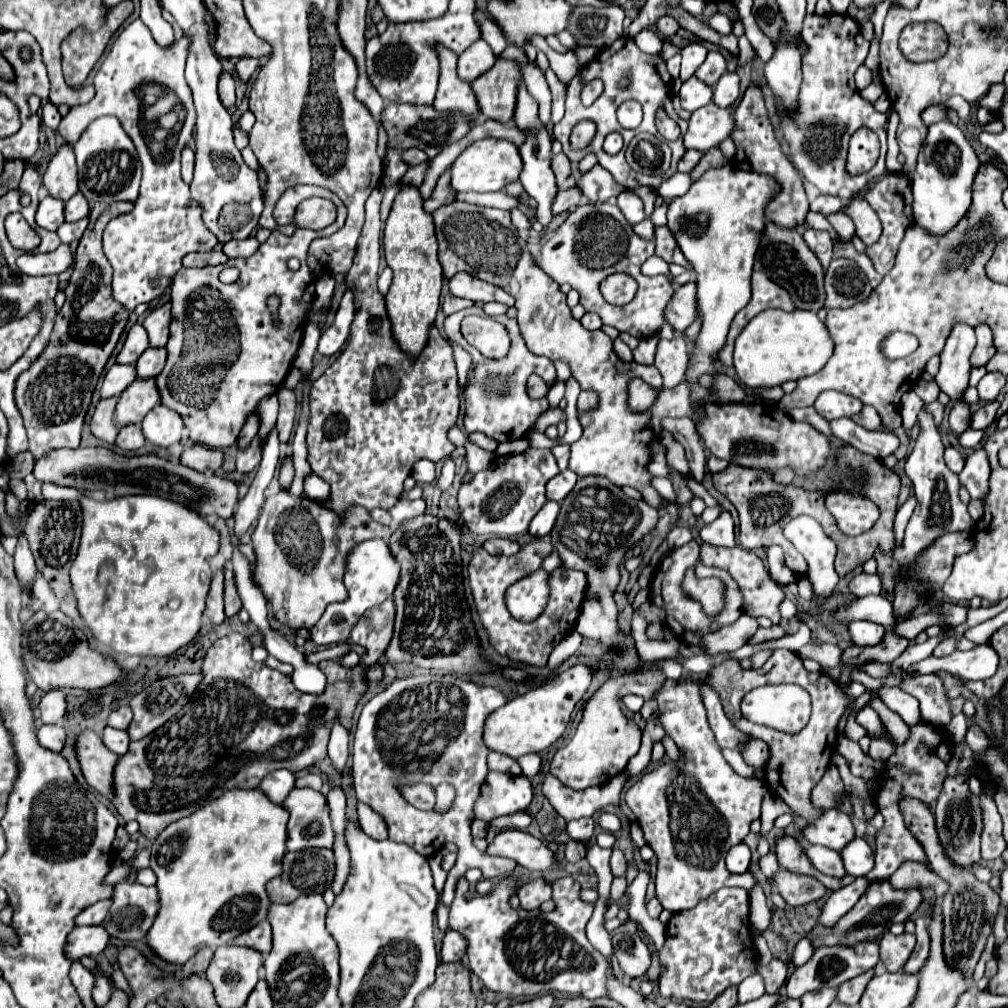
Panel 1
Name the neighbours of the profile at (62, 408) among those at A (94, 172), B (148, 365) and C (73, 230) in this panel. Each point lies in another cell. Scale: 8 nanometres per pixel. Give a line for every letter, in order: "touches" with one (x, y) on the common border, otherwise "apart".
A: touches (113, 202)
B: apart
C: touches (85, 229)

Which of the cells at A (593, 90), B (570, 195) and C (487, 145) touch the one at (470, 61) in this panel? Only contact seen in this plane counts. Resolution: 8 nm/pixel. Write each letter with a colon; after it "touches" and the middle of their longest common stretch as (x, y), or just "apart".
A: apart
B: apart
C: apart

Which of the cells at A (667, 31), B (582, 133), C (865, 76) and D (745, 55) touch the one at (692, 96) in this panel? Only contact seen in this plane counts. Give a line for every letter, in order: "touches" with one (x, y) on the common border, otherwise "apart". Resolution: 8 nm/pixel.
A: apart
B: apart
C: apart
D: apart

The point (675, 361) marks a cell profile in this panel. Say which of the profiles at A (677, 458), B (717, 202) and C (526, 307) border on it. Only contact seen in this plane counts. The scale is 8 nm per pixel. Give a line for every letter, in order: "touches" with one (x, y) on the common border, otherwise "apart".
A: apart
B: touches (689, 366)
C: touches (663, 380)

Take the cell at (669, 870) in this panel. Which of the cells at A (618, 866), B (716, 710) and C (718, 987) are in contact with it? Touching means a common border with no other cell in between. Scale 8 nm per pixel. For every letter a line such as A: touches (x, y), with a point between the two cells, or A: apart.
A: apart
B: touches (707, 718)
C: touches (710, 895)

